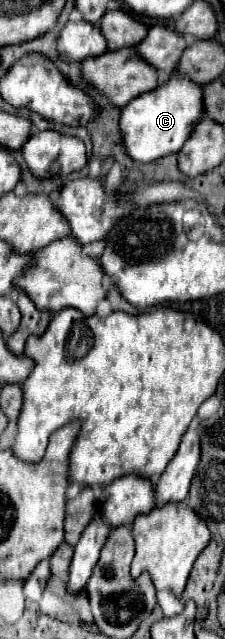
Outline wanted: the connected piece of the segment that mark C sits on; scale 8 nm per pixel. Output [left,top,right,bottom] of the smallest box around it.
[120,74,204,162]

